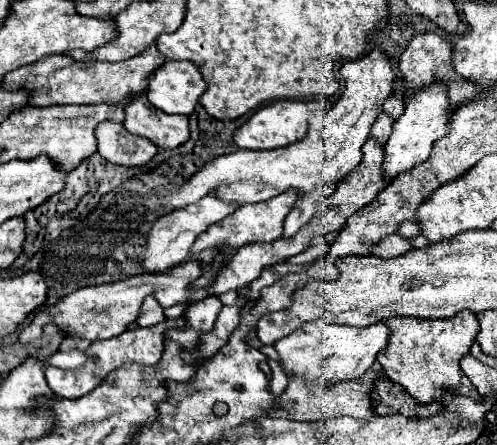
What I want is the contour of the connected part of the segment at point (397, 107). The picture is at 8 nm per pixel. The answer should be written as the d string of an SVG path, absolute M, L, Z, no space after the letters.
M390 95L386 99L386 103L384 103L384 113L386 115L392 115L394 119L398 119L402 115L402 111L404 111L404 101L398 99L396 95Z

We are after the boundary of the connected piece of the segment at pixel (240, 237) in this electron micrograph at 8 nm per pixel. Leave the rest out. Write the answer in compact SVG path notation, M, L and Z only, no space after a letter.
M288 189L268 201L262 203L248 203L248 205L240 205L232 215L224 217L222 221L218 221L216 225L210 225L192 245L192 253L198 253L206 247L218 247L218 245L230 245L230 247L238 247L238 245L248 245L248 243L272 243L276 239L280 239L282 235L282 225L286 215L292 211L294 203L300 199L300 191L298 189Z

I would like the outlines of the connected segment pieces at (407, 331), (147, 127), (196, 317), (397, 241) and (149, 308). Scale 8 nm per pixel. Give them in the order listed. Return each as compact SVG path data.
M460 311L450 319L412 319L412 317L392 317L384 321L392 331L386 353L378 355L378 363L390 381L398 383L414 397L418 403L442 401L450 393L459 393L481 400L481 396L470 380L460 371L458 361L470 351L470 345L478 333L478 319L470 311Z
M144 91L130 93L124 113L124 129L128 129L132 135L150 139L156 147L174 149L188 141L188 117L162 113L150 105Z
M216 295L200 299L200 301L192 301L186 307L184 315L182 315L186 331L194 331L194 333L200 333L200 335L208 333L214 327L222 307L224 305L222 305L222 301Z
M394 233L394 235L384 237L384 241L380 241L380 245L376 245L376 249L372 249L372 255L382 257L382 259L392 259L392 257L400 257L400 255L408 253L408 249L412 249L410 239Z
M146 297L144 303L142 303L142 309L140 309L140 315L136 319L136 323L140 327L152 327L160 321L164 321L164 309L158 305L158 301L154 297Z

